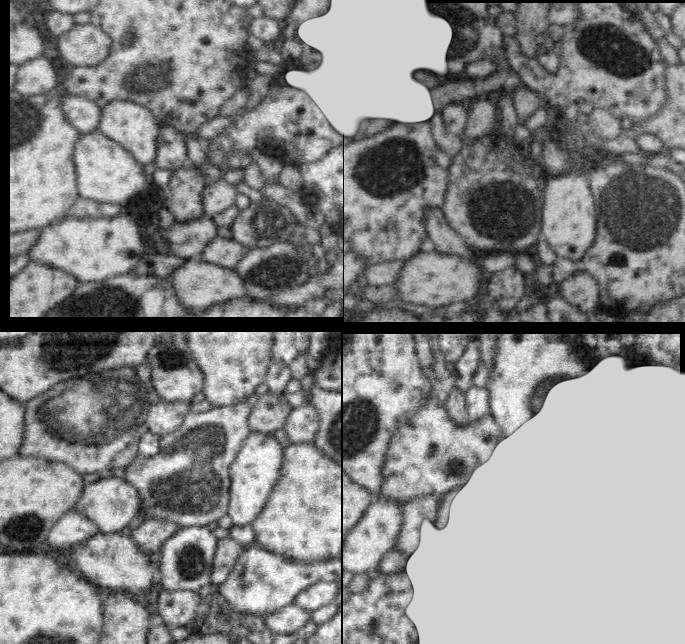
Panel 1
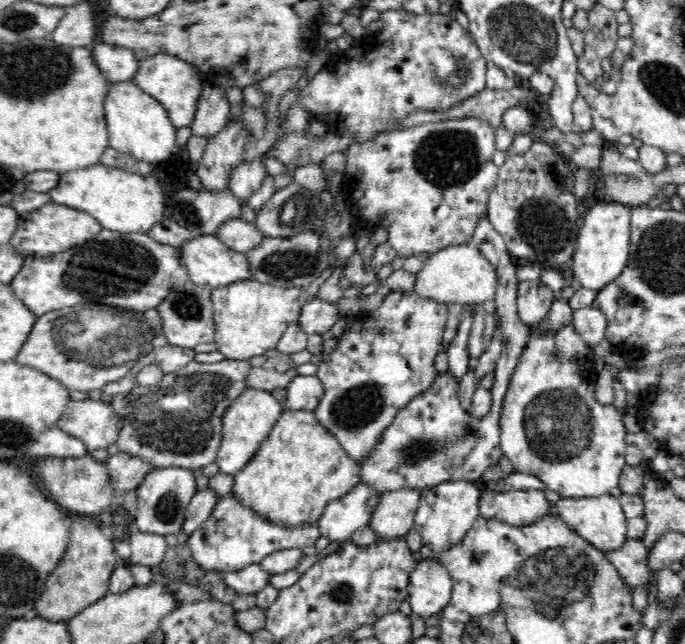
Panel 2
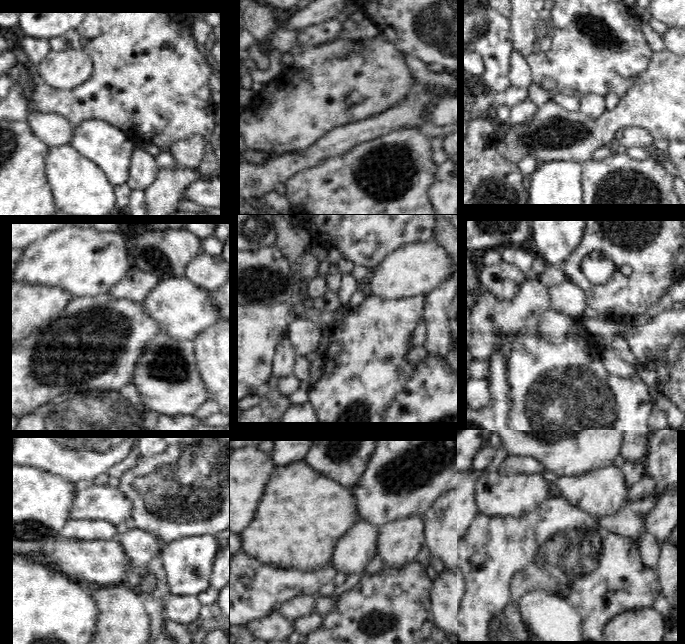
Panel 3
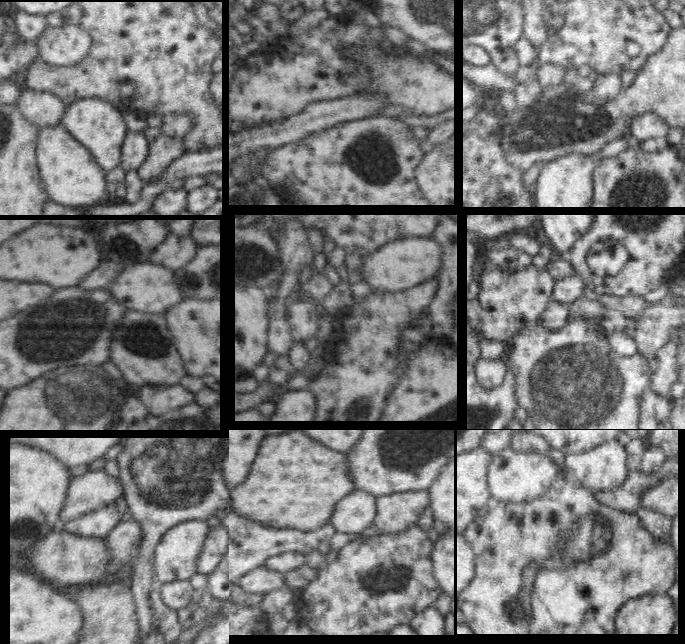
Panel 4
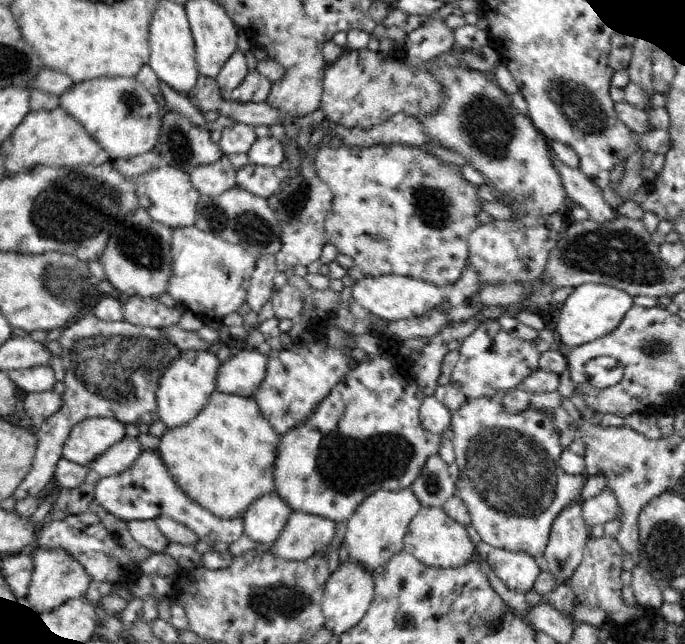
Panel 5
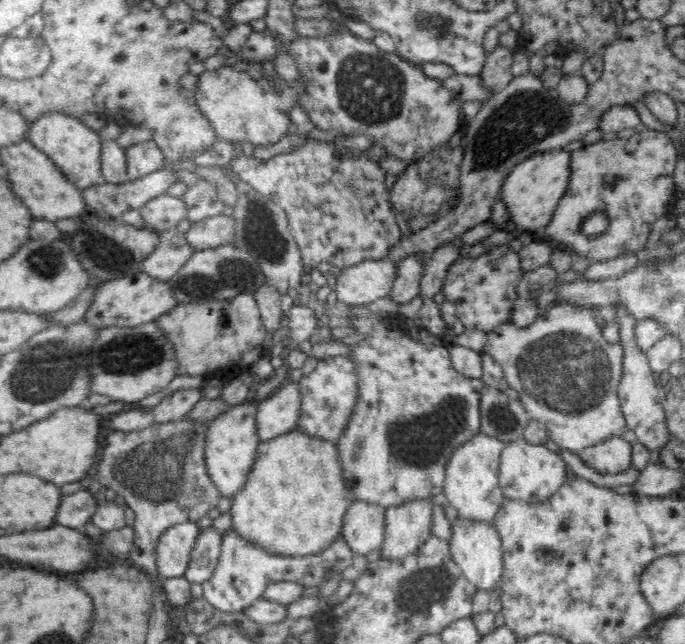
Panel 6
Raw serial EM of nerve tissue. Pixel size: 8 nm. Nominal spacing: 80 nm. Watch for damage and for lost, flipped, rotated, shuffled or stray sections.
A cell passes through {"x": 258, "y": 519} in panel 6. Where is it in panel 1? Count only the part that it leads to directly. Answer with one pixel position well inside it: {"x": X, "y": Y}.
{"x": 316, "y": 506}

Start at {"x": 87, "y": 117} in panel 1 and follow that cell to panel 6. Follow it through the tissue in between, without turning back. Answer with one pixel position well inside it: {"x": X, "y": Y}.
{"x": 3, "y": 128}

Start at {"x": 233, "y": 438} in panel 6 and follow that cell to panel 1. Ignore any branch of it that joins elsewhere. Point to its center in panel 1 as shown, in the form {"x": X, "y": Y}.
{"x": 259, "y": 467}

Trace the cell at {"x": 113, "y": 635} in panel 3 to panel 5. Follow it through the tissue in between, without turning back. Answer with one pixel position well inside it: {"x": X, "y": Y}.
{"x": 0, "y": 468}

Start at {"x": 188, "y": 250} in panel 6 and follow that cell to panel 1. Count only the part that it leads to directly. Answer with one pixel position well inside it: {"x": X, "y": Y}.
{"x": 226, "y": 253}

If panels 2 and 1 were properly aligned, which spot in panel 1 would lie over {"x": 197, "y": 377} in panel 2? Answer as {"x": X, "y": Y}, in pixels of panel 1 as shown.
{"x": 192, "y": 431}

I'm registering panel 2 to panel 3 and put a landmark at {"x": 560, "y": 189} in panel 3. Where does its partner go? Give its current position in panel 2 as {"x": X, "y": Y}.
{"x": 607, "y": 232}

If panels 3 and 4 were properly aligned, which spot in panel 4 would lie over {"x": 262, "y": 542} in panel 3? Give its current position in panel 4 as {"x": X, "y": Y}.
{"x": 260, "y": 504}

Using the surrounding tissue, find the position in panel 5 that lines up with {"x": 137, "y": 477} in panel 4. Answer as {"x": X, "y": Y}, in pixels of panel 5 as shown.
{"x": 81, "y": 364}

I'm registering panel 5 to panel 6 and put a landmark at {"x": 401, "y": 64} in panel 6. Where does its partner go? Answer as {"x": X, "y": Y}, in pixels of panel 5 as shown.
{"x": 530, "y": 122}

